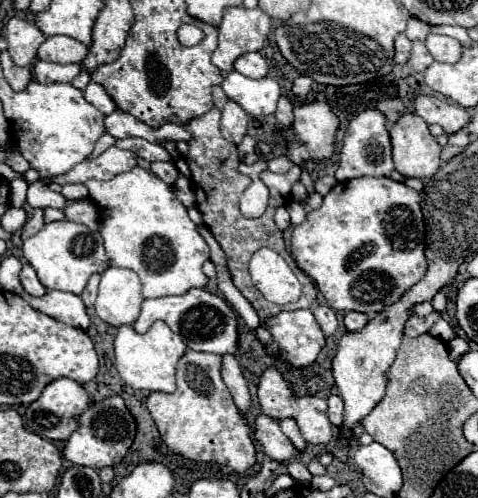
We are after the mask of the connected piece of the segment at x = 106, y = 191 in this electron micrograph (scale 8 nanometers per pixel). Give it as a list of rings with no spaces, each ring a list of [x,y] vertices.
[[[141,167],[109,181],[91,179],[85,185],[101,213],[101,235],[111,265],[135,271],[143,283],[143,297],[183,295],[193,287],[207,287],[209,279],[201,267],[209,259],[209,245],[197,233],[171,185]]]

